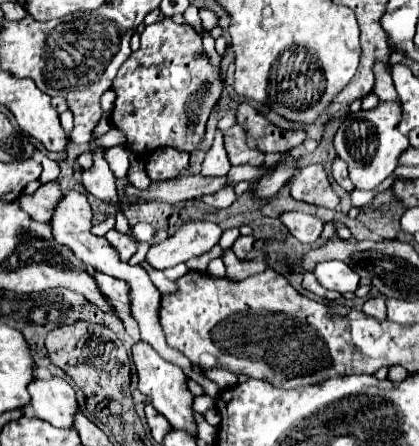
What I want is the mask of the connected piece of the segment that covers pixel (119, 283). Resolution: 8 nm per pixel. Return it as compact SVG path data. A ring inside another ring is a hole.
M94 272L94 278L96 278L100 290L106 294L106 298L110 298L112 302L130 304L130 286L124 280L106 276L102 272Z

